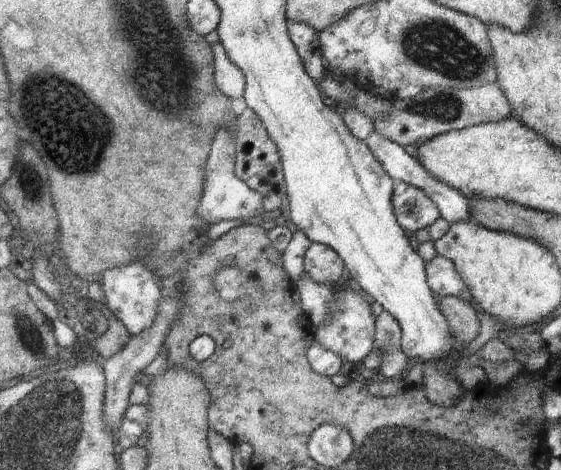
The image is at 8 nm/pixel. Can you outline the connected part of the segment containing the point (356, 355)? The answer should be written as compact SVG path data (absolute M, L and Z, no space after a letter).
M352 281L344 282L344 289L338 295L338 300L333 303L334 312L327 323L317 328L314 336L326 349L340 357L347 356L353 362L362 363L374 351L376 341L377 317L373 316L373 312L371 312L371 301Z

